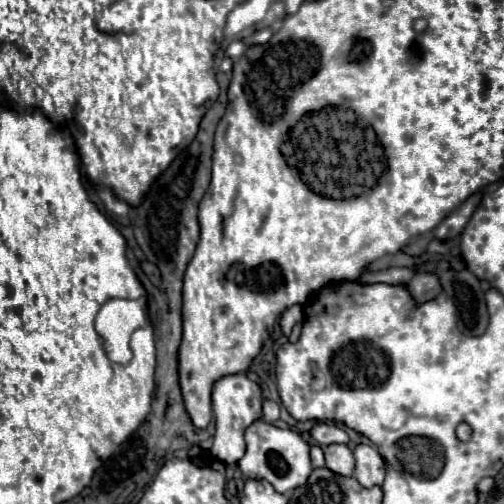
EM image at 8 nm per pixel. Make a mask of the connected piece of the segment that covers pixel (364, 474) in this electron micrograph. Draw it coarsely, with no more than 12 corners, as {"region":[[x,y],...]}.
{"region":[[375,446],[355,448],[355,478],[381,486],[385,462]]}

